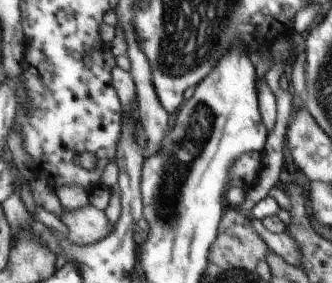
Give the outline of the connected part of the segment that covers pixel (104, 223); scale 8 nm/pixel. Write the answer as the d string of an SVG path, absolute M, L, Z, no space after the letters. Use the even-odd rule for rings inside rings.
M87 205L79 211L69 211L63 208L60 221L67 228L67 238L73 245L86 246L105 239L112 231L104 210L97 209L95 205Z

